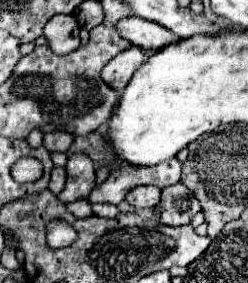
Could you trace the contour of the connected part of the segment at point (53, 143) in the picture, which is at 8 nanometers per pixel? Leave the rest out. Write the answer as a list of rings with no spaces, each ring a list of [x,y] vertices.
[[[46,134],[44,136],[44,148],[54,154],[54,152],[66,152],[72,144],[74,136],[70,134]]]

